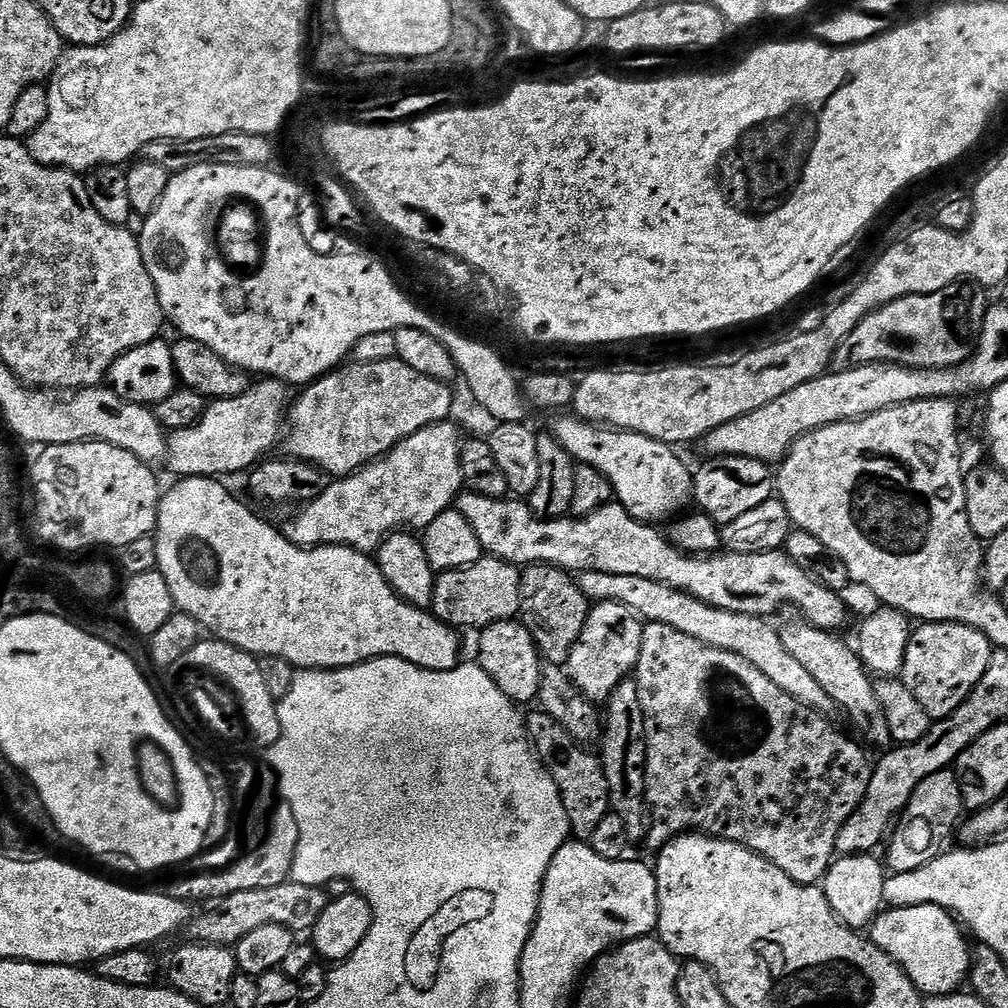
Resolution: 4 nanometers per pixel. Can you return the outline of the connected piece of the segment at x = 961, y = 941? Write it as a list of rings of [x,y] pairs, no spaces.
[[[942,906],[889,907],[872,921],[870,939],[908,975],[912,985],[925,997],[955,993],[959,989],[956,987],[968,979],[972,965],[969,937],[960,921]]]

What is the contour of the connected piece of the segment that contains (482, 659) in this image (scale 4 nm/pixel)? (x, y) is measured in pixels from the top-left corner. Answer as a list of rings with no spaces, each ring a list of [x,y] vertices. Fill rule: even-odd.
[[[515,619],[494,621],[486,625],[479,636],[478,663],[482,670],[486,670],[486,674],[490,674],[494,686],[498,686],[498,690],[502,690],[502,694],[506,694],[506,698],[510,698],[517,706],[525,706],[531,700],[533,703],[540,695],[542,657],[527,626]]]

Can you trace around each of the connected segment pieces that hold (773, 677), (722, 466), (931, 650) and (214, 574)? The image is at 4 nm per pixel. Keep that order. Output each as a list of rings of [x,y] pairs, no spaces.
[[[605,572],[579,573],[578,583],[589,601],[605,604],[606,602],[618,602],[625,604],[631,612],[635,612],[641,621],[649,624],[665,624],[682,634],[690,634],[690,638],[698,638],[706,646],[714,646],[722,650],[730,650],[732,654],[738,654],[738,658],[746,658],[750,666],[762,670],[782,694],[790,694],[794,702],[802,702],[802,706],[813,708],[815,712],[828,714],[833,711],[834,705],[830,694],[818,686],[818,682],[782,646],[782,638],[775,627],[768,625],[769,621],[763,616],[751,616],[750,614],[738,614],[730,610],[722,610],[694,598],[689,592],[678,590],[674,586],[666,586],[662,582],[650,582],[650,578],[634,578],[632,574],[606,574]]]
[[[717,456],[705,459],[700,469],[695,469],[692,477],[692,495],[695,503],[700,503],[699,511],[723,526],[742,518],[746,510],[762,506],[762,502],[773,499],[774,472],[765,461],[741,456]]]
[[[921,623],[906,646],[902,683],[918,698],[933,721],[945,720],[976,689],[992,660],[993,646],[981,632],[965,624]]]
[[[186,476],[175,481],[172,489],[165,491],[160,498],[158,516],[156,518],[156,531],[154,539],[157,548],[156,568],[166,578],[166,586],[170,586],[172,603],[179,611],[187,616],[192,616],[200,623],[201,629],[208,628],[213,637],[233,644],[251,656],[273,656],[282,658],[293,669],[303,670],[306,668],[349,668],[355,664],[361,664],[363,660],[373,660],[379,656],[393,656],[402,658],[419,668],[425,668],[431,672],[450,670],[461,663],[460,640],[457,629],[443,624],[432,615],[431,611],[423,608],[413,608],[406,603],[394,589],[386,582],[386,578],[380,572],[375,559],[367,552],[359,552],[353,548],[347,548],[345,544],[320,544],[317,548],[300,548],[297,544],[291,544],[279,527],[267,524],[260,516],[255,516],[244,504],[239,504],[228,493],[227,483],[211,476]]]

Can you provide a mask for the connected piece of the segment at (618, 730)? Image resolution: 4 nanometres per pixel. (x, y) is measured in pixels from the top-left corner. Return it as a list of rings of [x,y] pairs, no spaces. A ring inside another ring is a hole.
[[[635,679],[623,680],[618,687],[608,695],[606,715],[602,720],[602,763],[608,793],[610,808],[626,822],[626,834],[629,841],[643,841],[646,836],[646,801],[644,798],[644,763],[646,762],[646,746],[644,745],[644,715],[638,698]]]

